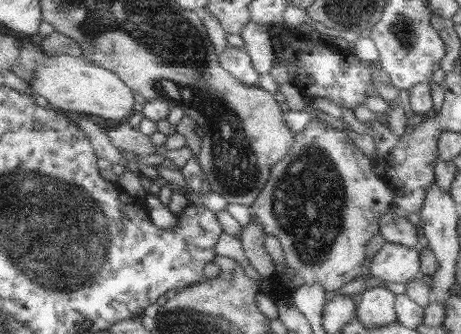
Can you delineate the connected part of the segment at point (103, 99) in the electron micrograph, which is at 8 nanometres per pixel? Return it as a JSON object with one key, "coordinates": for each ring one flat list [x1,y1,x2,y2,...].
{"coordinates":[[50,56,35,70,35,79,30,79,32,91,49,102,49,106,59,111,91,114,106,120,119,121,134,115,136,91,109,69,88,61,85,57]]}

